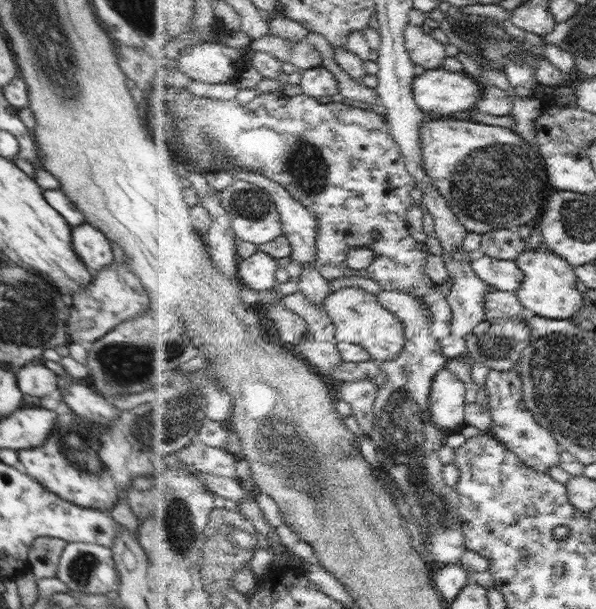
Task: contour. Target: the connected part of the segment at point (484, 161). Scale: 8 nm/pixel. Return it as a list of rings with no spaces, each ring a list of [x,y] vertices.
[[[454,115],[426,119],[421,134],[425,152],[425,168],[449,201],[450,207],[470,232],[484,235],[494,229],[516,230],[522,225],[534,229],[538,226],[554,187],[551,185],[543,153],[522,138],[514,127],[489,125]]]

